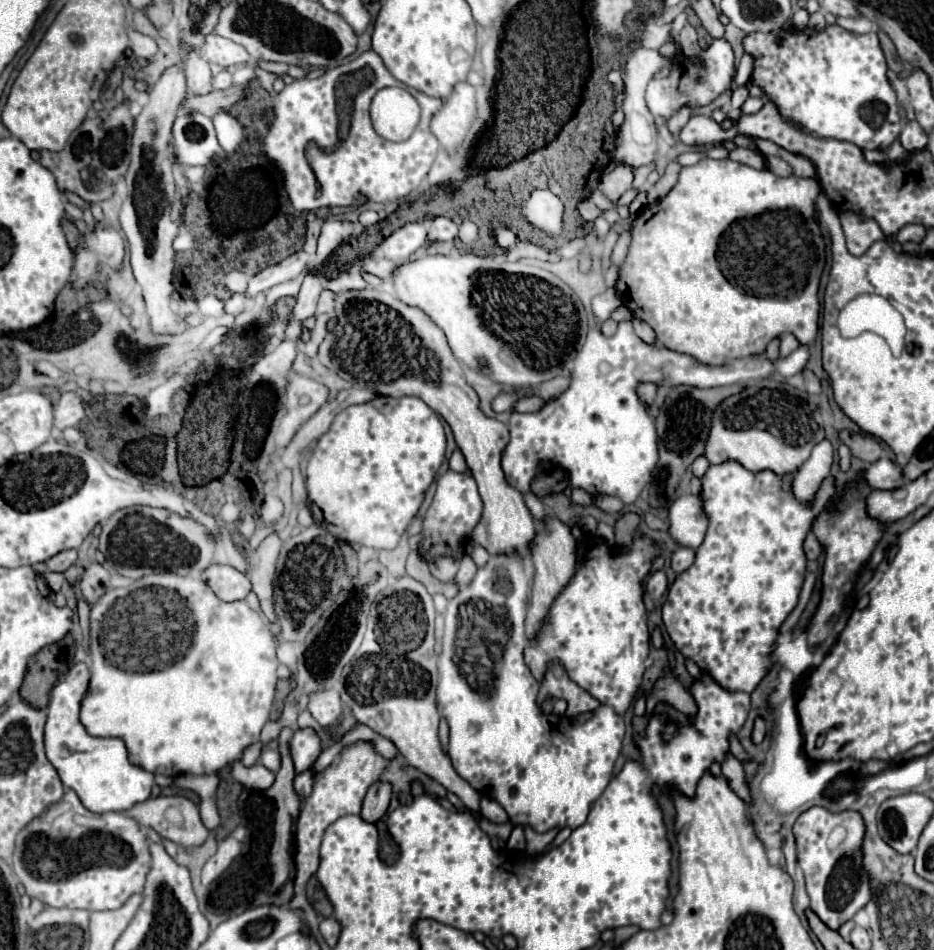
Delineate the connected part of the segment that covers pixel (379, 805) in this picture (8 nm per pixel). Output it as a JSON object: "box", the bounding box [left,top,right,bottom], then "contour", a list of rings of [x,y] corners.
{"box":[360,783,392,823],"contour":[[[374,783],[366,797],[364,797],[364,803],[362,803],[362,811],[360,811],[360,817],[368,823],[376,823],[388,809],[388,803],[390,803],[390,797],[392,797],[392,787],[388,783]]]}

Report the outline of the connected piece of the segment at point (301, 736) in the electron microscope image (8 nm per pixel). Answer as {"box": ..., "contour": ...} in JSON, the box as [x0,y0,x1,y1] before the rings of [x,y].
{"box":[290,727,322,773],"contour":[[[296,727],[290,739],[290,757],[294,761],[296,773],[308,771],[316,763],[320,753],[322,753],[322,741],[318,733],[310,727],[304,727],[304,729]]]}

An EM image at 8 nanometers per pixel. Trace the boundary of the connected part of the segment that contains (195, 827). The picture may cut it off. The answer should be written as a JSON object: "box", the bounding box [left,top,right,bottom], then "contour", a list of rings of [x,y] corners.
{"box":[126,795,208,847],"contour":[[[160,795],[156,799],[150,797],[148,801],[130,807],[126,813],[130,817],[134,817],[134,821],[138,821],[138,825],[152,827],[154,831],[160,833],[160,837],[166,837],[182,847],[200,847],[208,839],[208,829],[204,827],[202,819],[200,819],[198,805],[186,797],[164,797],[164,795]]]}

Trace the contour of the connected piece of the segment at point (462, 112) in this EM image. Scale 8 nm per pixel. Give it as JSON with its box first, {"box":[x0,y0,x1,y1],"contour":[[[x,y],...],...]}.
{"box":[430,81,476,153],"contour":[[[460,81],[454,87],[454,93],[442,103],[442,109],[432,117],[430,129],[438,137],[440,145],[454,153],[460,143],[464,141],[464,135],[470,129],[470,121],[476,117],[476,95],[474,87],[466,81]]]}

